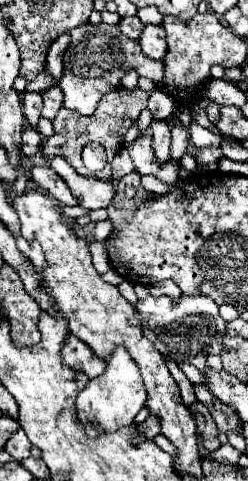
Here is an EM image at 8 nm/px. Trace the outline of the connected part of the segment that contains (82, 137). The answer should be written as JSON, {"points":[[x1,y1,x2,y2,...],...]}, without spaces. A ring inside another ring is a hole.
{"points":[[118,88,118,90,108,92,100,100,100,106,96,108,96,112,92,116,80,116,80,114,74,114,70,110,62,108,56,114,54,122,52,122,54,124,54,136,52,138,46,138,42,142,42,154,44,154,44,158,50,160,50,158,56,158,56,156,64,156,78,174,84,174,86,176,86,168,82,164,82,148,88,142,98,142,98,144,102,144,106,148,108,160,112,160,118,154,118,150,122,148,124,134,138,120,140,110,146,108,148,98,150,98,150,92,144,92,140,88,134,88,134,90]]}

